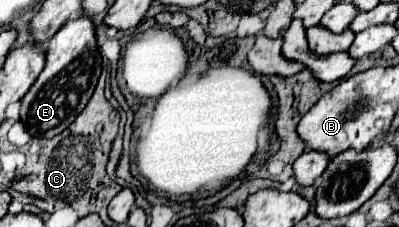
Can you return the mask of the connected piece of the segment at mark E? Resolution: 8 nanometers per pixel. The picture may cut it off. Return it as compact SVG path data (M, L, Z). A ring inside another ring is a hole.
M87 16L61 26L45 46L45 68L21 100L21 122L33 138L53 138L61 134L87 106L99 74L101 56L95 40L95 26Z

